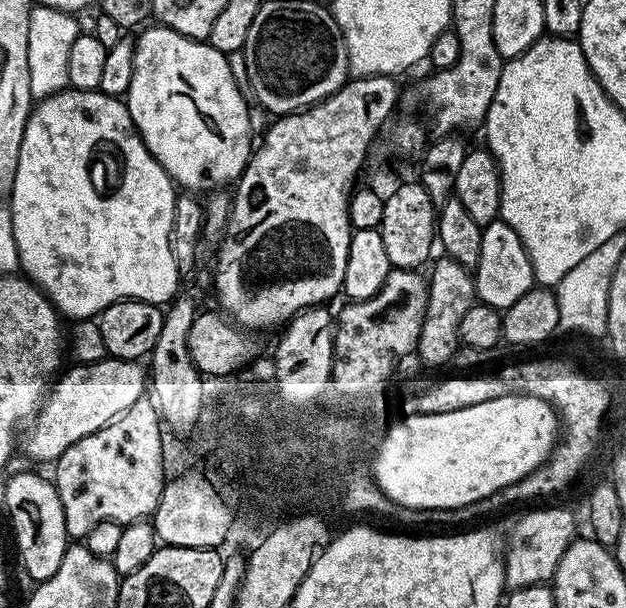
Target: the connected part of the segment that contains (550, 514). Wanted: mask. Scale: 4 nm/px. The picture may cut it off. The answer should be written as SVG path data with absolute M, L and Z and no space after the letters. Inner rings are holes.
M537 508L529 512L509 532L509 541L503 544L503 563L505 565L505 582L510 589L526 588L532 584L548 585L559 566L559 558L567 550L567 546L578 535L577 524L573 516L565 508Z

